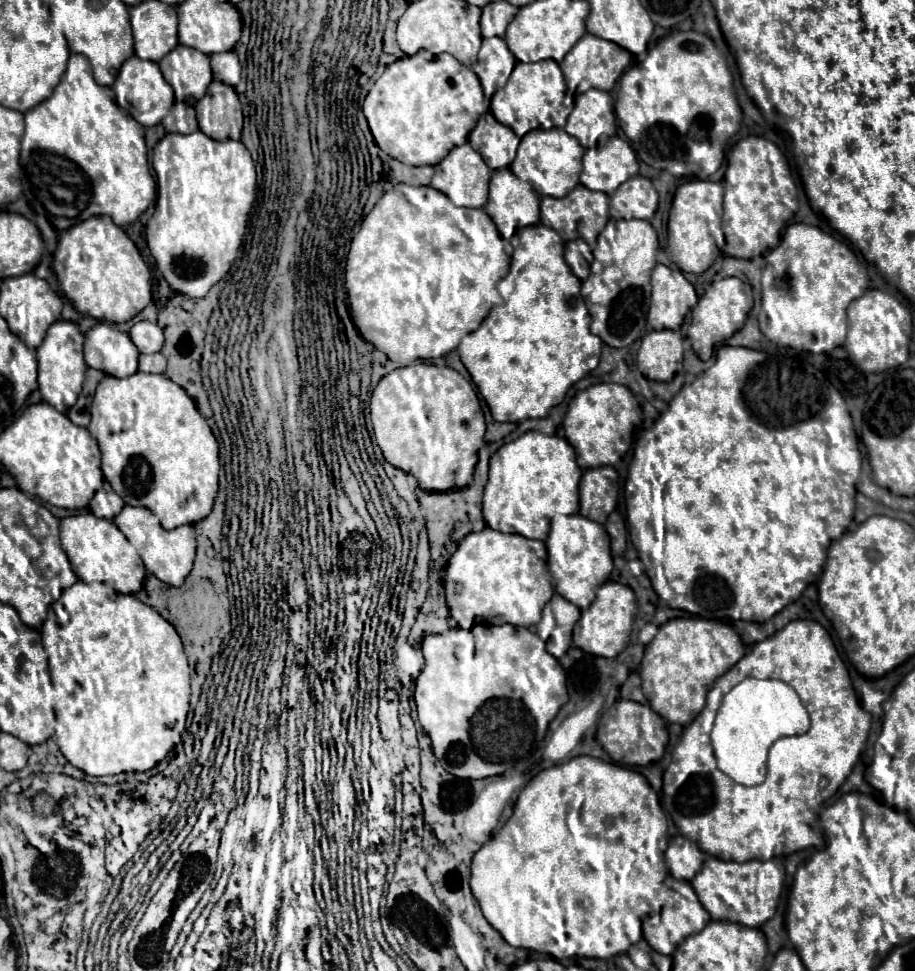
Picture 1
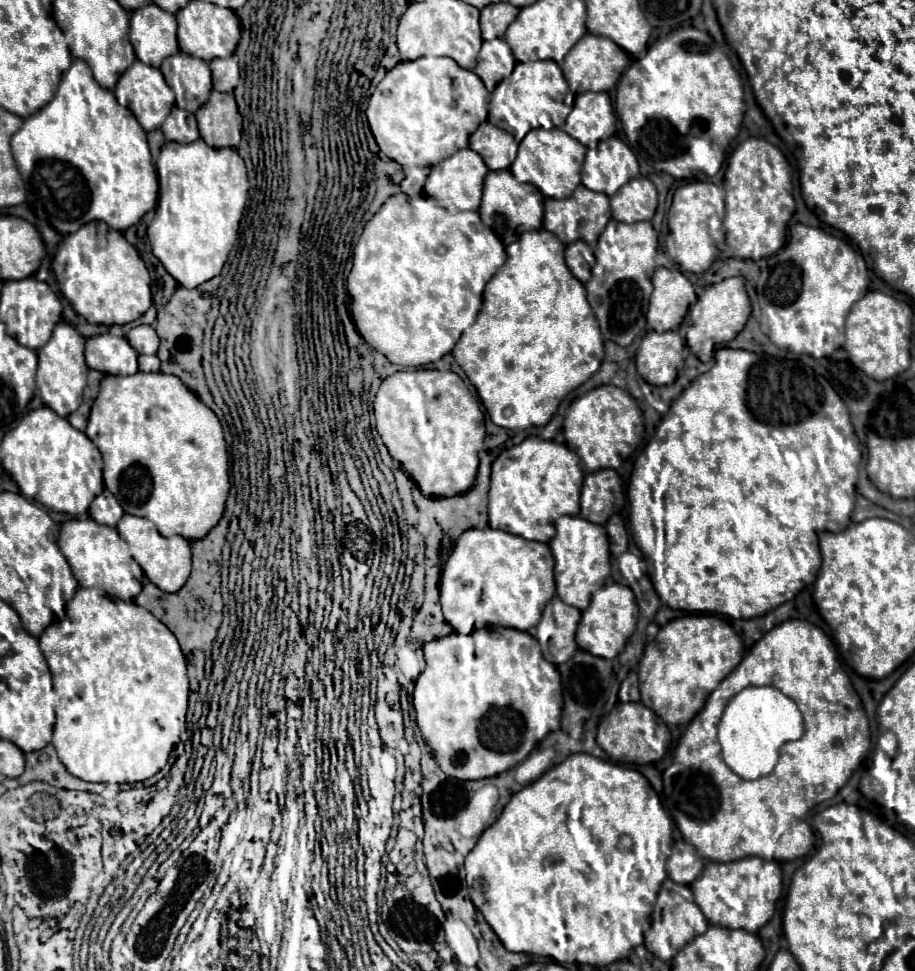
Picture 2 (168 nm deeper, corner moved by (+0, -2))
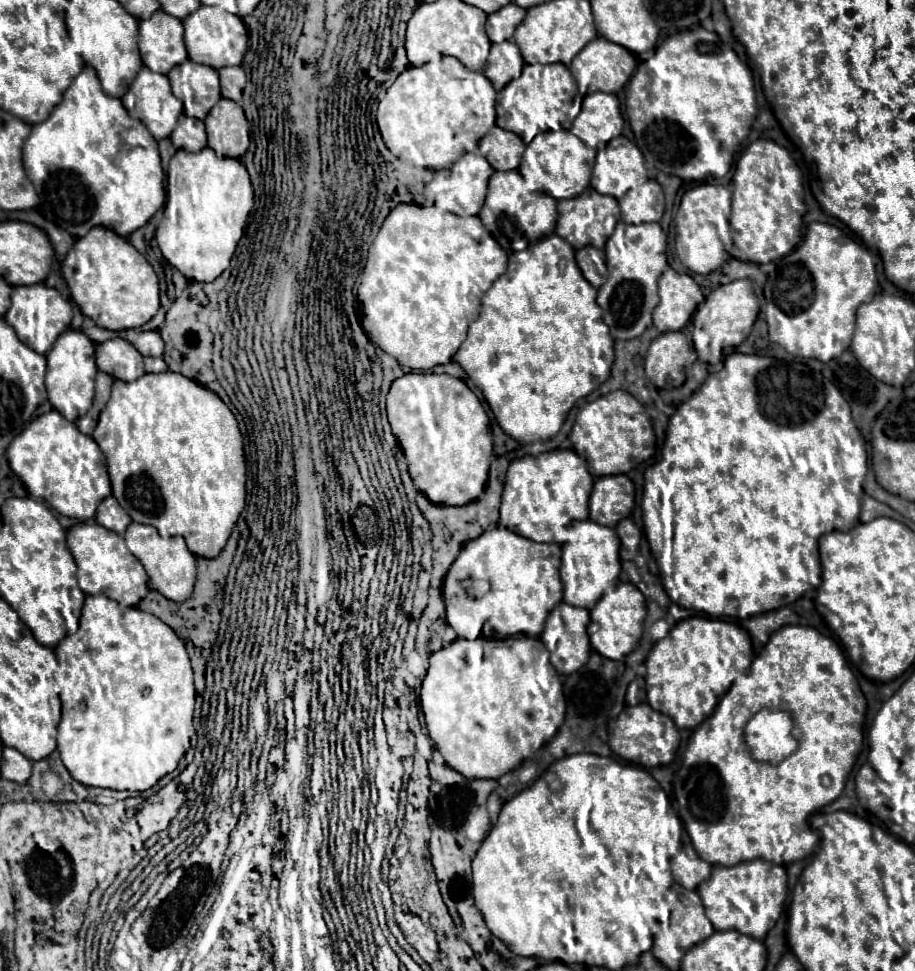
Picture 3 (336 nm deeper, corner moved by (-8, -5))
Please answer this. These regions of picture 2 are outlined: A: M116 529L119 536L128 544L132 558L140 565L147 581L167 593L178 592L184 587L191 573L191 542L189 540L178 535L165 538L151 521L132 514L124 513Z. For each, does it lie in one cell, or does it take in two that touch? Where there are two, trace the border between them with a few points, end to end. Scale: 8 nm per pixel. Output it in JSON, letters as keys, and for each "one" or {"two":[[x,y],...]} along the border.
{"A":"one"}

